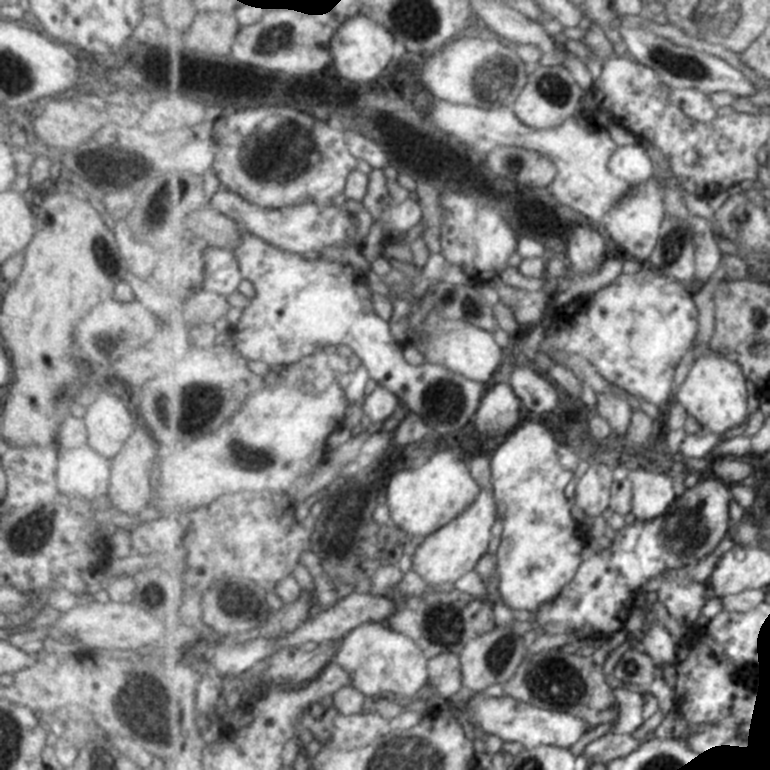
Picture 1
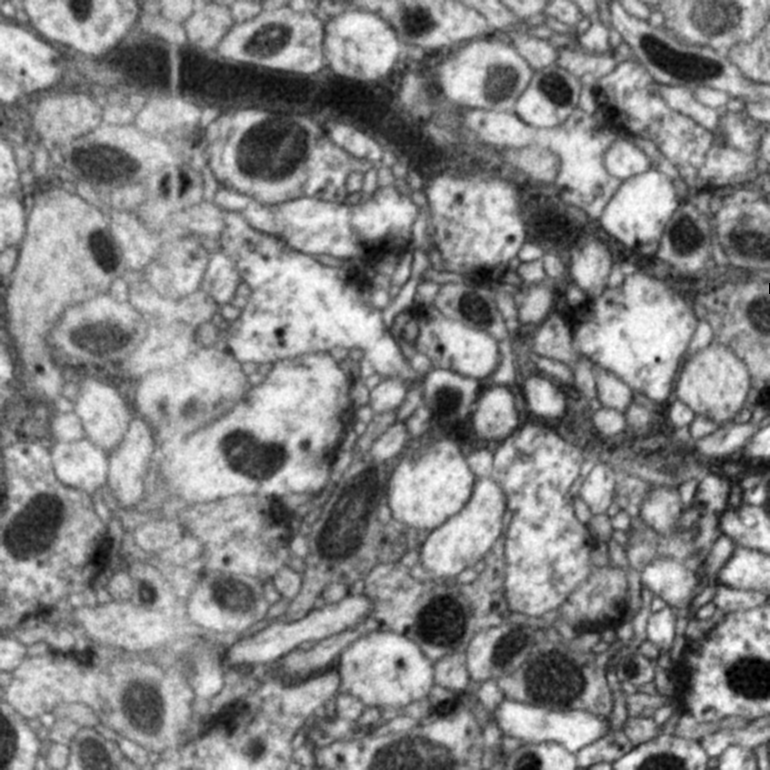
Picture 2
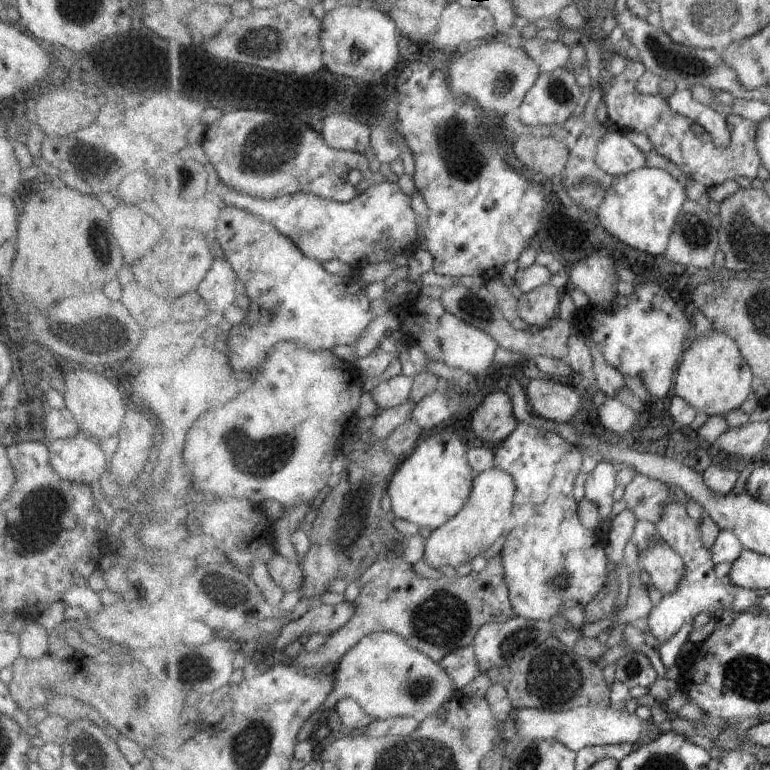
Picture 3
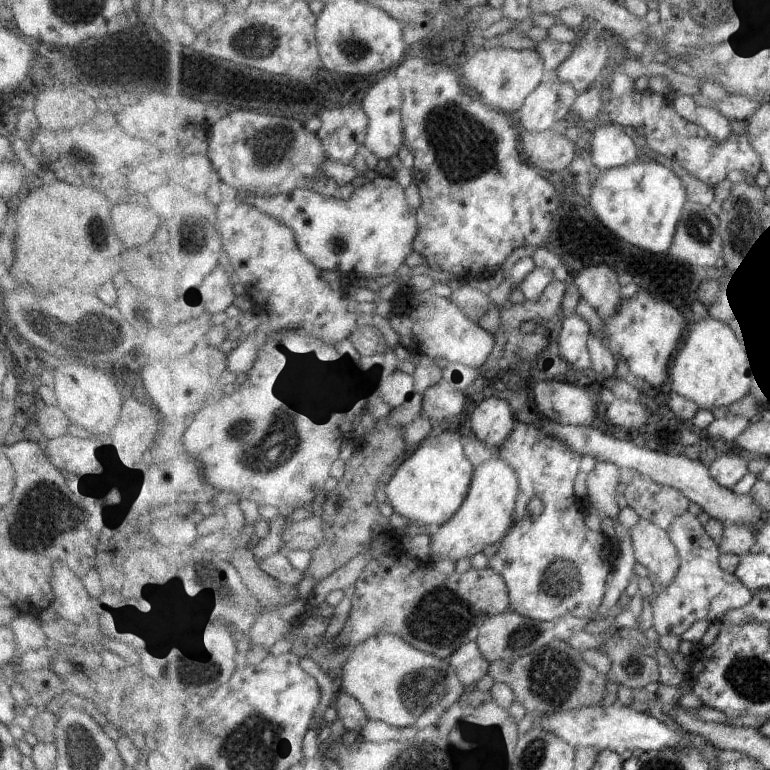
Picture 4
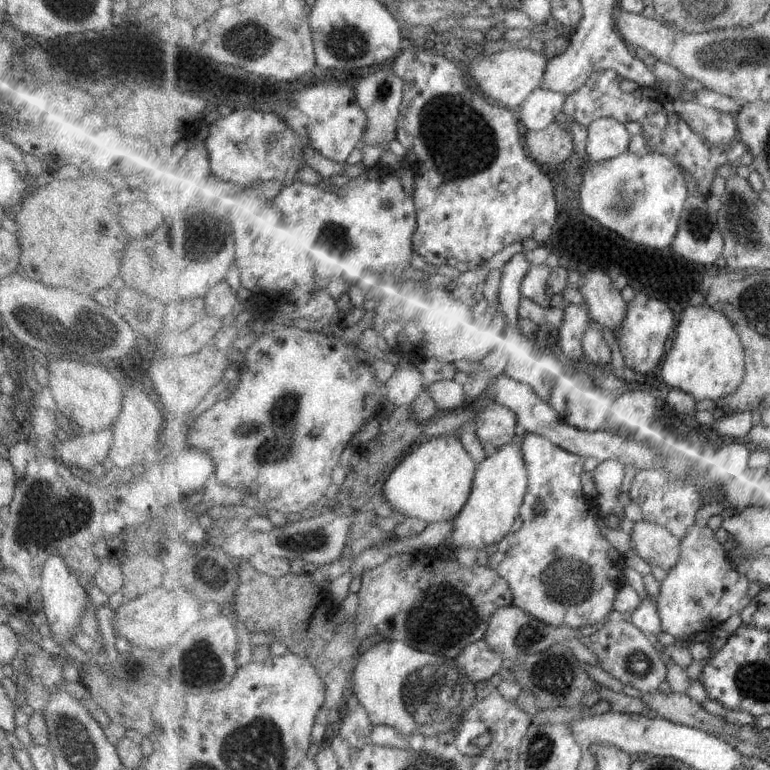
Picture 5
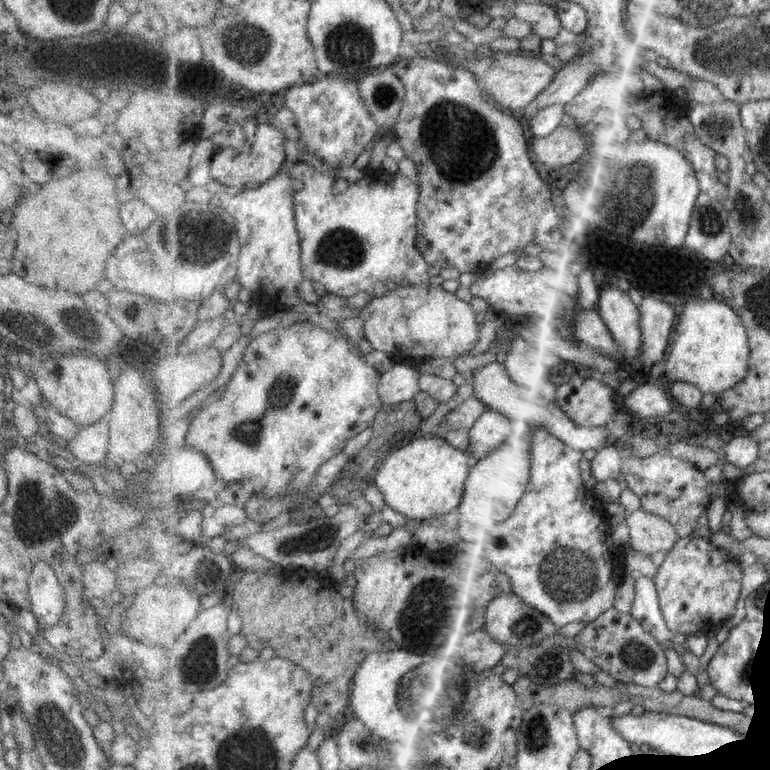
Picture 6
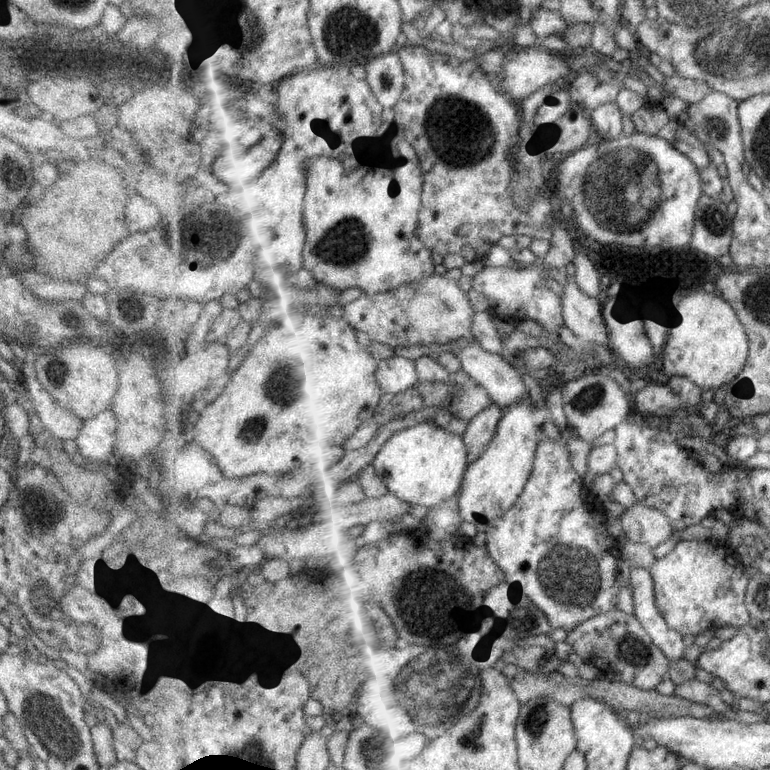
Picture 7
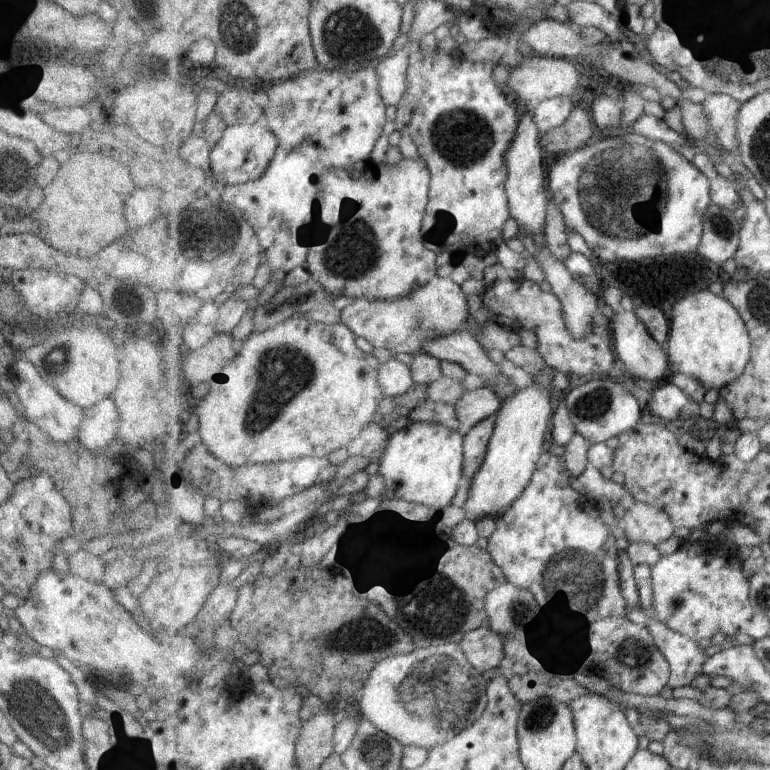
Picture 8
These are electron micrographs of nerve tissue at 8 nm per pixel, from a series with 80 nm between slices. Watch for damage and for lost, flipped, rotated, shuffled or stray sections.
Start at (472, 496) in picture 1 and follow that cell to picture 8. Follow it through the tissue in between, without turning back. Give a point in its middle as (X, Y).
(424, 464)

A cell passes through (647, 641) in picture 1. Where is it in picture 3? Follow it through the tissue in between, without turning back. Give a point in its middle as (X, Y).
(702, 591)

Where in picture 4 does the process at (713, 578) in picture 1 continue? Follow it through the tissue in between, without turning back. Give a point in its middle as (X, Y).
(759, 570)

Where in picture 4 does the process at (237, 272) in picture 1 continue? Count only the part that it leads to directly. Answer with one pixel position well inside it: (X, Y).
(218, 290)

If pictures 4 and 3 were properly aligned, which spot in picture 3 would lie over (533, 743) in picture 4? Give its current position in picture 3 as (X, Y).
(533, 743)

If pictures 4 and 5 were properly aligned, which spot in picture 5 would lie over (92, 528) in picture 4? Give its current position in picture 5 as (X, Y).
(96, 530)

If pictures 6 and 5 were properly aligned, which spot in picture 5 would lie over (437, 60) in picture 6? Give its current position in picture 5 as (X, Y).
(434, 54)

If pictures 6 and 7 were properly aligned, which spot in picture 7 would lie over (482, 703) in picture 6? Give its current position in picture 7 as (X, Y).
(480, 702)

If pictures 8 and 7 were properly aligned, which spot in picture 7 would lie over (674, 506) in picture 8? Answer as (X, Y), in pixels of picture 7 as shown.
(673, 501)

